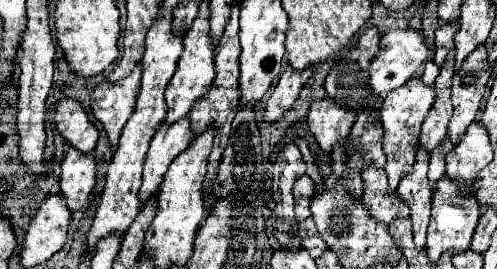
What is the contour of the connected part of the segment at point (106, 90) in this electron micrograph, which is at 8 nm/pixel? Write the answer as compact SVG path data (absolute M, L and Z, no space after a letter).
M137 65L129 77L121 83L111 85L103 81L91 93L91 113L103 125L111 147L119 145L119 137L123 127L127 125L135 101L139 95L139 81L141 81L141 65Z

